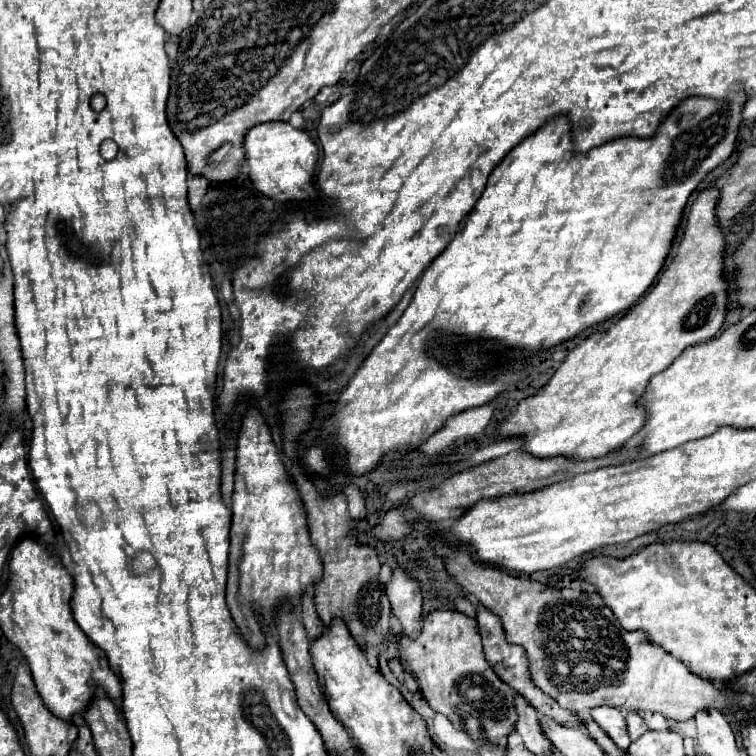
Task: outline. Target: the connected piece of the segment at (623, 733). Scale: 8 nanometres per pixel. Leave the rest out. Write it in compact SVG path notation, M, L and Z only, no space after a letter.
M598 706L598 708L592 708L590 714L600 724L600 728L604 728L604 732L608 732L608 736L616 742L618 748L628 750L630 736L626 730L626 720L620 710L610 708L610 706Z

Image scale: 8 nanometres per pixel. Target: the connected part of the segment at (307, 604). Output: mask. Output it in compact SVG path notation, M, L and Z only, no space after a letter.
M304 592L300 596L300 616L302 616L302 622L306 626L306 632L310 636L310 640L318 638L322 632L324 632L324 624L322 620L318 618L316 614L316 608L314 608L314 598L310 592Z

